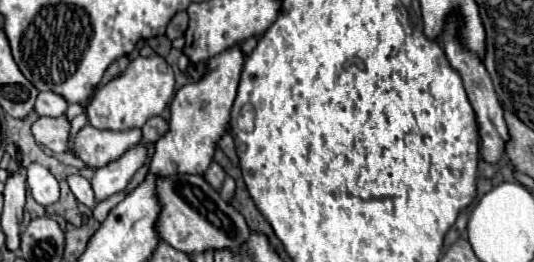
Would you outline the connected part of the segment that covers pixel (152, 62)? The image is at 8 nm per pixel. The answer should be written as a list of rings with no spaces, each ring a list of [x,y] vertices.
[[[158,54],[148,58],[138,56],[134,58],[128,68],[112,78],[106,86],[98,88],[86,106],[88,120],[94,128],[102,130],[126,130],[126,128],[140,128],[150,116],[162,114],[166,104],[174,94],[174,72],[166,64],[166,60]]]

